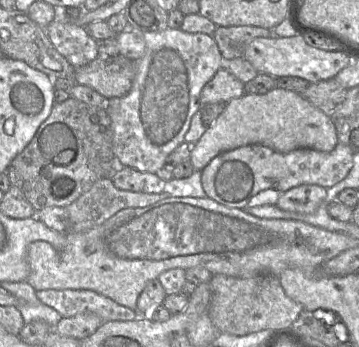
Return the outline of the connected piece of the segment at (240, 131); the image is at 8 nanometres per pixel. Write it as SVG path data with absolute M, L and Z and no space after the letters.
M274 88L265 94L243 94L227 102L225 109L213 124L191 147L189 160L195 170L202 170L217 155L246 145L262 145L280 153L288 153L299 148L330 152L338 144L336 129L330 116L304 99L300 93L282 88Z

